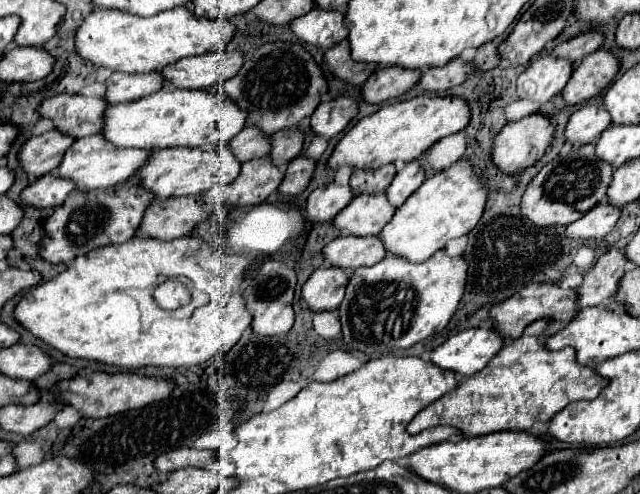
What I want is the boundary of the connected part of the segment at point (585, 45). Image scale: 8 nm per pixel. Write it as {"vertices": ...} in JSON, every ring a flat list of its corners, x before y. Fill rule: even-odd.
{"vertices":[[590,30,590,32,582,32,566,42,560,42,556,44,556,48,552,50,554,56,558,58,568,58,572,60,574,64,578,64,584,56,596,52,604,42,604,34,602,32,596,32,596,30]]}

